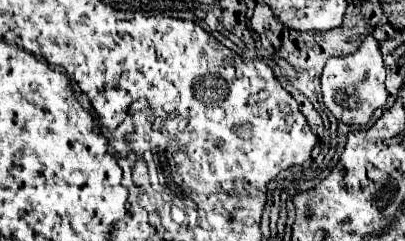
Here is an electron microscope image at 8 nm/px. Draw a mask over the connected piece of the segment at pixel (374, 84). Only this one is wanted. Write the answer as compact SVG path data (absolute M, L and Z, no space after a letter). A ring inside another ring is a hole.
M365 36L357 52L341 58L329 58L321 76L323 104L343 124L365 126L377 108L385 108L385 66L373 36Z

